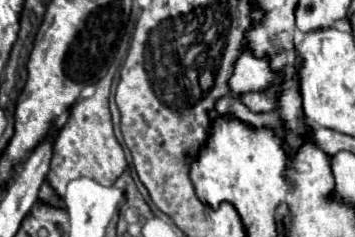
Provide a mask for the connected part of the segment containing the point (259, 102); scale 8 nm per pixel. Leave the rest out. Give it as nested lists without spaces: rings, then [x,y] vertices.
[[[277,85],[271,87],[269,91],[263,91],[263,93],[241,95],[241,101],[247,107],[251,107],[253,111],[273,111],[275,109],[275,95],[277,95]]]

